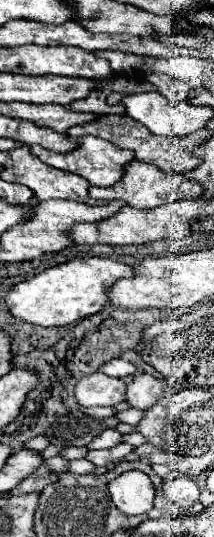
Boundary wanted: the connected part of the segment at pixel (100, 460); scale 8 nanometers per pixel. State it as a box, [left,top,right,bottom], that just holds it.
[86,444,134,466]

